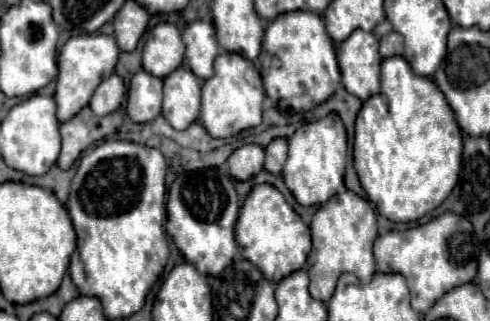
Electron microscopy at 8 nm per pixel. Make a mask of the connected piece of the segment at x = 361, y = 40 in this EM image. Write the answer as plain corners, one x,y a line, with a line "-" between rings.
357,29
337,47
337,61
345,89
367,101
379,93
379,39
373,33

